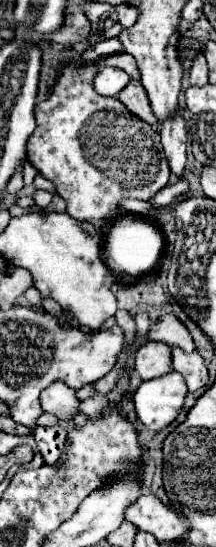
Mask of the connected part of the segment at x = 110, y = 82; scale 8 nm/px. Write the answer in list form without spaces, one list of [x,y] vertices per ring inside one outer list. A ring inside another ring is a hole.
[[[104,67],[104,69],[100,69],[100,73],[94,79],[94,87],[100,95],[116,97],[126,87],[126,83],[130,83],[130,81],[132,79],[130,79],[130,75],[126,75],[126,71]]]

